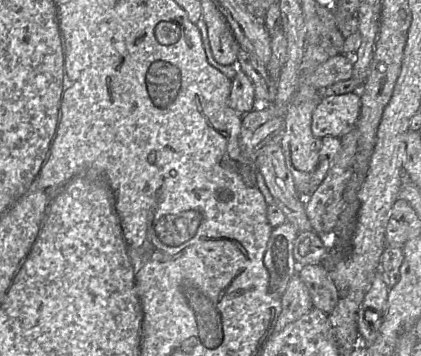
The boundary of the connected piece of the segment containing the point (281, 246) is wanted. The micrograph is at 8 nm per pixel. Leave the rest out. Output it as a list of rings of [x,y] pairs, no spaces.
[[[289,221],[274,227],[264,254],[264,265],[269,273],[269,292],[282,298],[292,276],[297,272],[293,245],[298,231]]]

